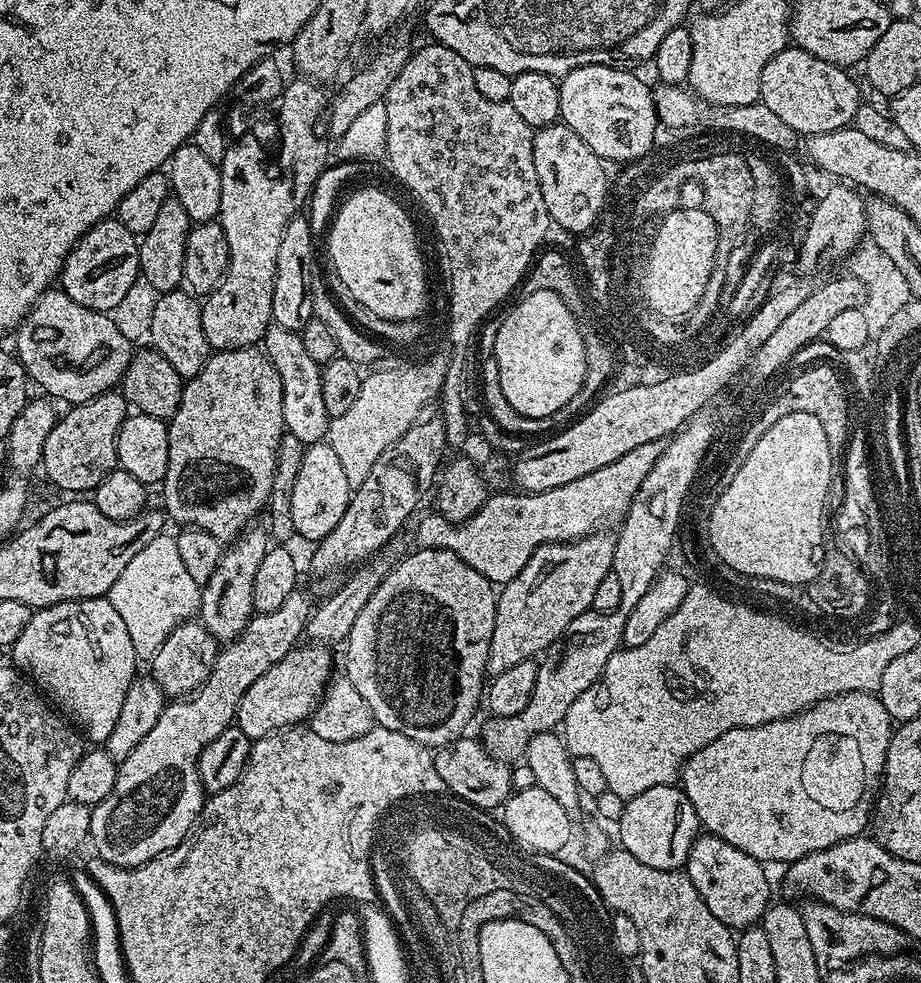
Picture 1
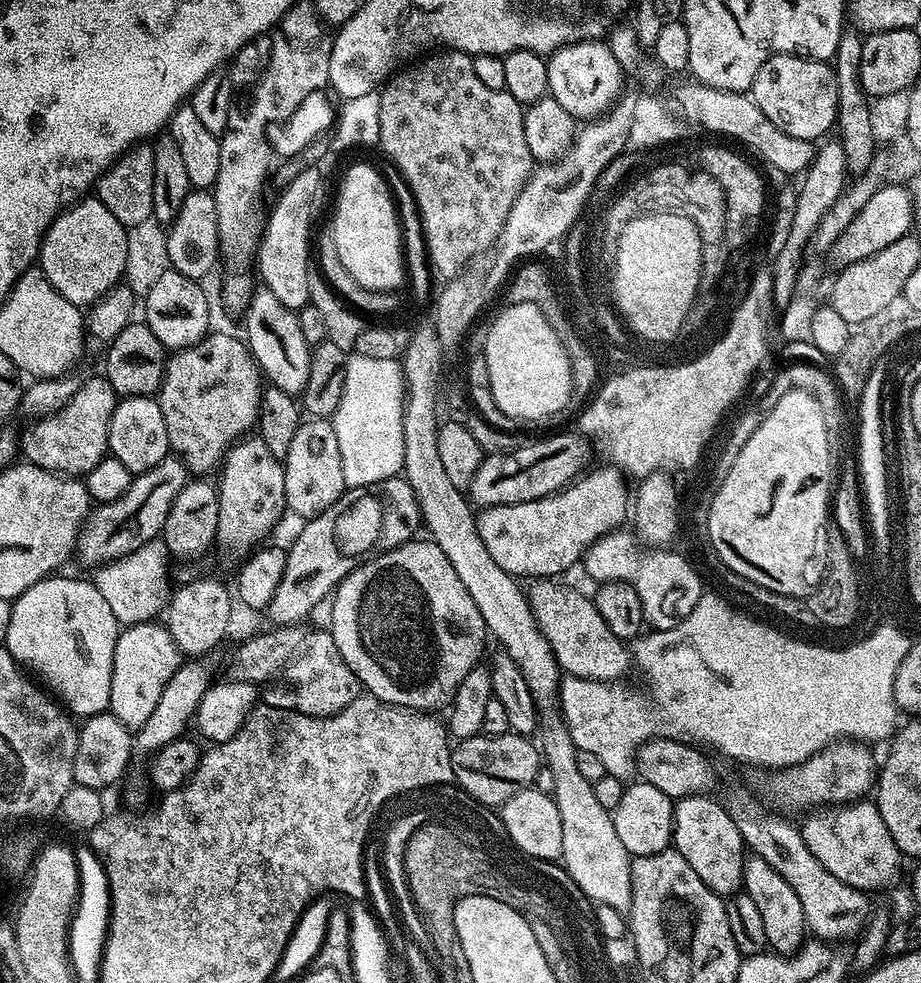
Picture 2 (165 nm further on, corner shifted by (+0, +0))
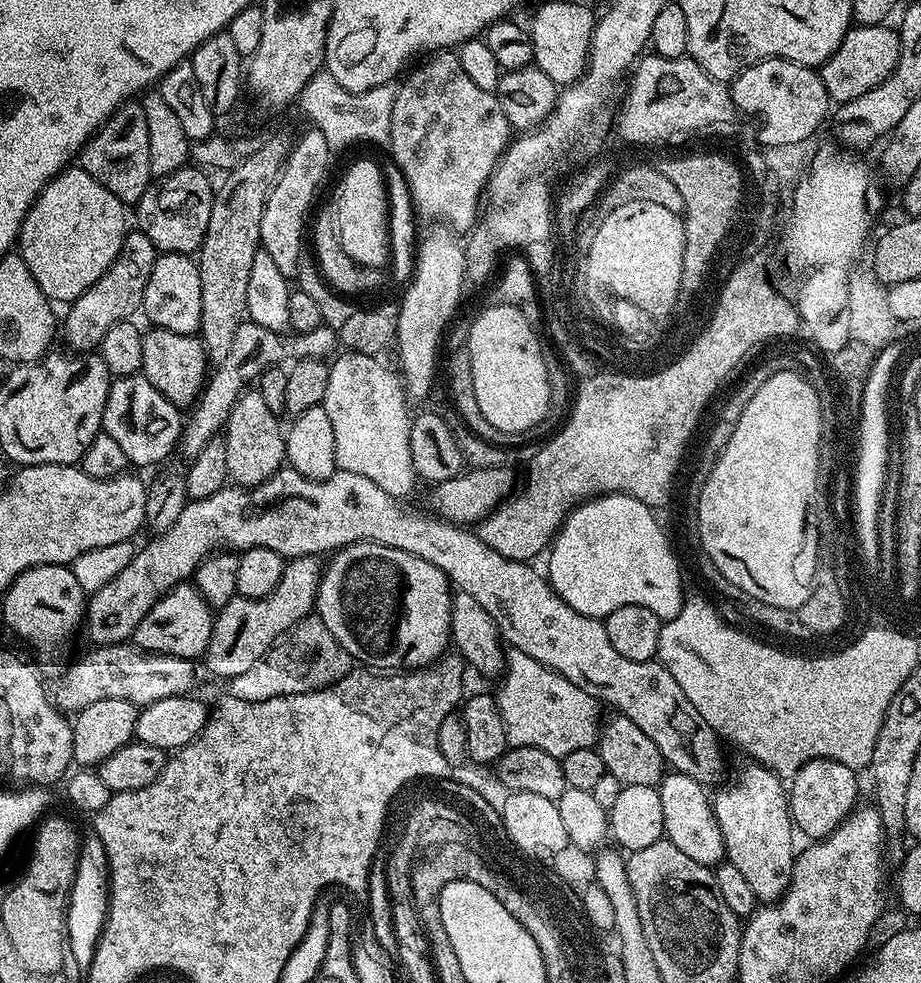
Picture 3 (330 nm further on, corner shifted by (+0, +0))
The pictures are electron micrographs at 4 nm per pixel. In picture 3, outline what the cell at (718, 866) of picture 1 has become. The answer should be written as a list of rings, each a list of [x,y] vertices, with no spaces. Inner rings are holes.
[[[665,771],[664,777],[658,785],[662,798],[662,818],[664,819],[664,835],[686,858],[694,858],[694,862],[715,866],[725,859],[724,843],[722,842],[722,830],[718,830],[718,818],[714,818],[710,792],[705,785],[698,783],[690,774]]]

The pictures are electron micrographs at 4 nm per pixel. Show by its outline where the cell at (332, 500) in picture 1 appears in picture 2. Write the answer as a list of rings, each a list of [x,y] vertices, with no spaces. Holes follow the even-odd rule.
[[[305,419],[290,441],[290,450],[283,460],[286,478],[287,511],[296,516],[311,518],[322,514],[346,489],[342,478],[342,454],[338,454],[338,438],[334,438],[334,426],[331,419]]]

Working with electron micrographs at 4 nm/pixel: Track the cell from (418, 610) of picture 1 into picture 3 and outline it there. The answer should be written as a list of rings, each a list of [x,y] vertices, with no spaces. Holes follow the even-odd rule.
[[[358,540],[355,544],[345,544],[343,548],[337,548],[331,553],[332,561],[326,564],[320,578],[320,588],[316,591],[315,611],[318,613],[321,622],[338,638],[338,642],[348,653],[353,661],[362,663],[364,666],[371,666],[376,670],[415,670],[427,668],[430,664],[435,664],[441,656],[445,655],[450,648],[451,637],[451,600],[454,593],[453,585],[450,583],[448,575],[438,566],[410,554],[406,550],[391,548],[385,544],[374,544],[370,540]]]

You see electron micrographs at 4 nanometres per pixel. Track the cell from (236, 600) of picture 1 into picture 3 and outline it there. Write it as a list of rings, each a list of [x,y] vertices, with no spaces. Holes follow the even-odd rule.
[[[246,390],[234,402],[228,423],[224,425],[222,439],[226,446],[226,466],[231,483],[245,488],[255,488],[266,482],[285,463],[285,429],[280,428],[281,417],[266,406],[258,390]]]

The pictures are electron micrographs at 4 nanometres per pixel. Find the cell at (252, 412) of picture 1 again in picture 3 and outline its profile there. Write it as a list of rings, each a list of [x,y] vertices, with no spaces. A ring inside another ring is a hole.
[[[155,326],[149,327],[144,332],[142,374],[177,408],[184,410],[199,401],[206,384],[204,364],[206,365],[204,343],[199,335],[174,334],[174,330]]]

